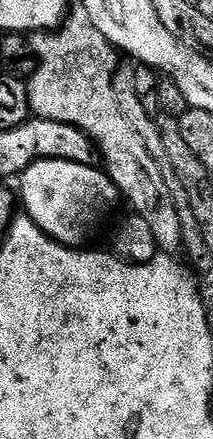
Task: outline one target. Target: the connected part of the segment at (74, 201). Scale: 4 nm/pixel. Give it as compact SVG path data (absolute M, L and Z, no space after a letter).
M44 159L32 163L20 178L22 184L22 197L20 193L20 205L24 208L25 216L34 220L53 241L61 245L78 247L83 244L86 233L90 233L110 212L114 204L120 201L120 194L114 185L114 180L101 168L92 165L81 165L80 163L68 163L64 159Z

